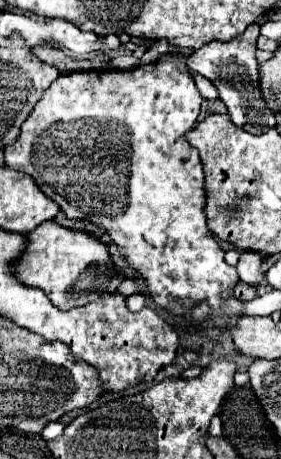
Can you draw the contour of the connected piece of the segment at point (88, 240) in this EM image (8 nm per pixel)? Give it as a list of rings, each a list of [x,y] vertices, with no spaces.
[[[46,221],[28,233],[28,247],[16,263],[16,271],[22,283],[40,287],[54,307],[62,311],[86,305],[104,293],[112,293],[126,279],[112,265],[106,243],[96,239],[92,233],[62,227],[56,221]]]

